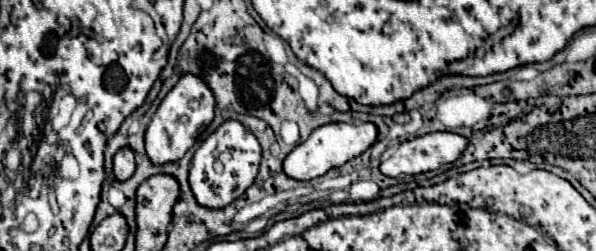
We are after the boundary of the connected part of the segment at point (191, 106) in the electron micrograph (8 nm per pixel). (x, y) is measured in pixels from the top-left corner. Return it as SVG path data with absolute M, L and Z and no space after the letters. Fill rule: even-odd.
M183 74L179 82L169 90L169 94L159 104L153 114L147 132L145 132L145 148L153 164L175 162L183 158L183 154L195 144L199 134L211 124L215 116L215 96L203 78L195 78L195 74Z

